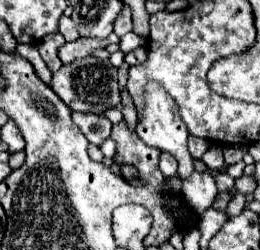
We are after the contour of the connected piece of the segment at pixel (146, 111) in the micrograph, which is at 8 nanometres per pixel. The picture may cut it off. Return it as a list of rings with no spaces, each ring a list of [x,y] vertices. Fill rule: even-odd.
[[[147,84],[145,86],[145,108],[141,110],[139,114],[139,122],[137,122],[137,128],[135,132],[139,134],[139,138],[149,144],[149,146],[157,146],[159,150],[163,152],[169,152],[173,154],[177,160],[179,160],[179,178],[187,178],[191,172],[193,172],[193,158],[187,150],[187,128],[179,116],[179,110],[177,110],[177,104],[175,100],[159,86],[159,84]]]

